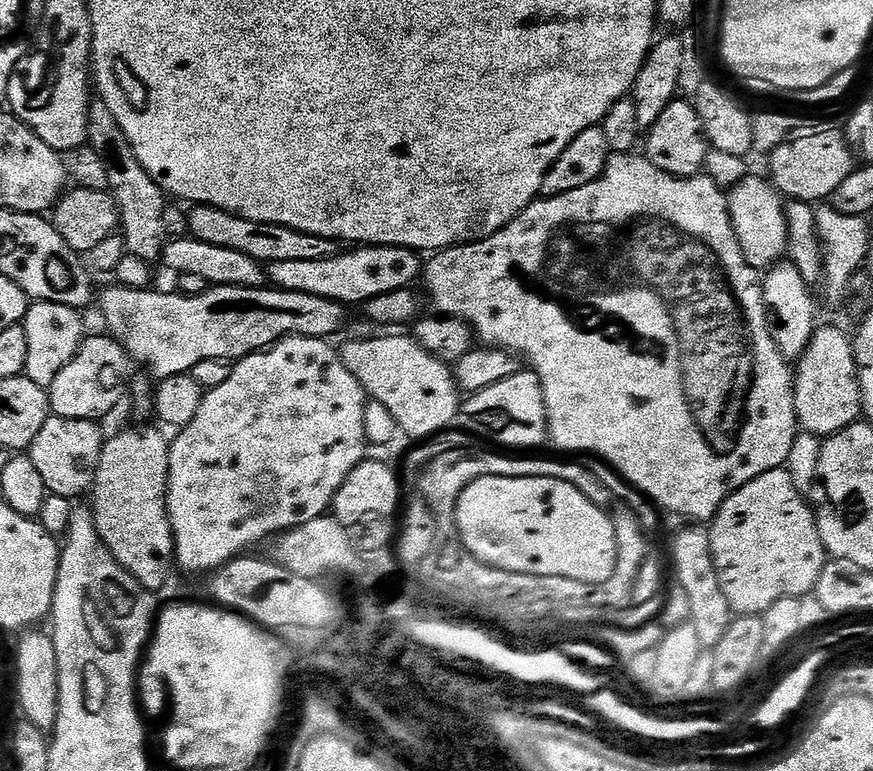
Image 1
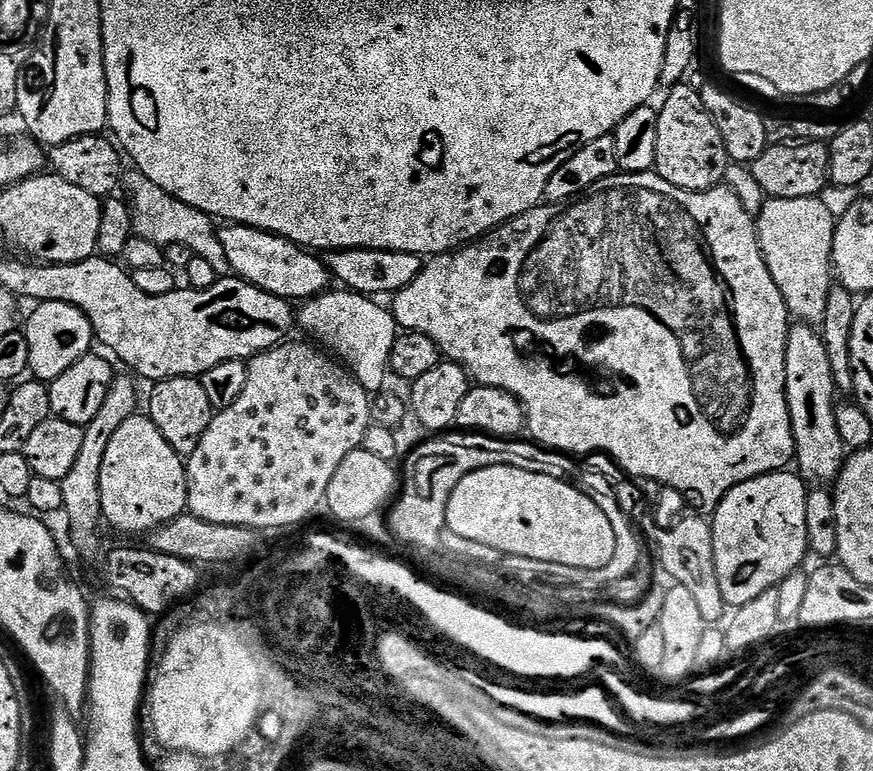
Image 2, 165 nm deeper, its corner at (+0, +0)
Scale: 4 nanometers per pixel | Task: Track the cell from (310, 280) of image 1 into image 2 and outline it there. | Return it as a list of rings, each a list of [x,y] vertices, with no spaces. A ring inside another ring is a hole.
[[[233,223],[221,227],[219,234],[231,271],[239,279],[289,302],[303,302],[329,291],[330,273],[323,259],[284,236],[275,236],[273,232]]]

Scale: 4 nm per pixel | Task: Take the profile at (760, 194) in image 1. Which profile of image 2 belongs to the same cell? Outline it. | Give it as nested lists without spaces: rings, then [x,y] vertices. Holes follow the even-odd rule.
[[[820,196],[810,198],[765,199],[760,215],[755,217],[756,233],[762,258],[782,290],[789,313],[799,323],[819,326],[826,314],[826,298],[834,287],[832,247],[837,217],[823,204]]]

